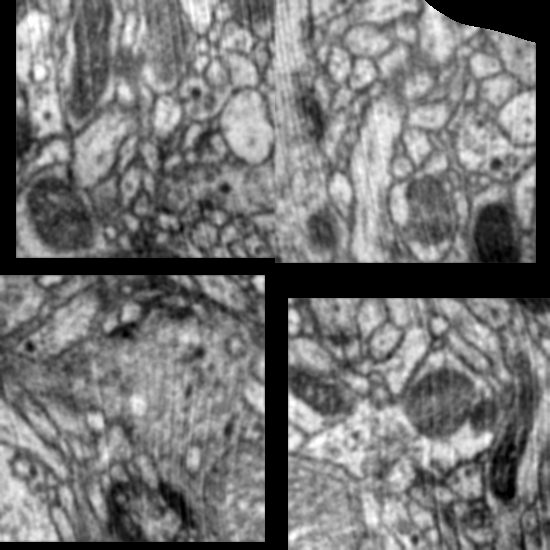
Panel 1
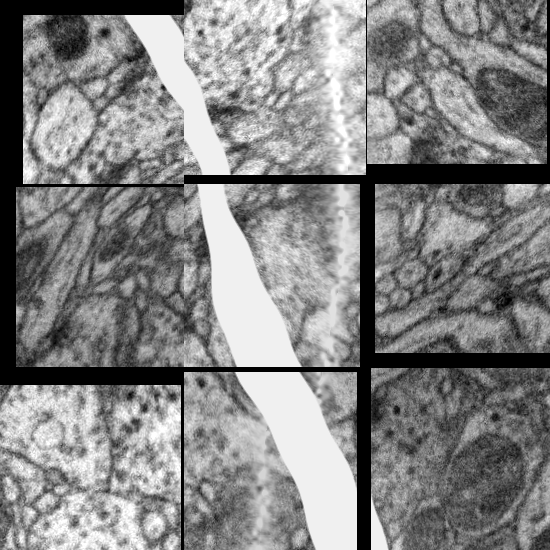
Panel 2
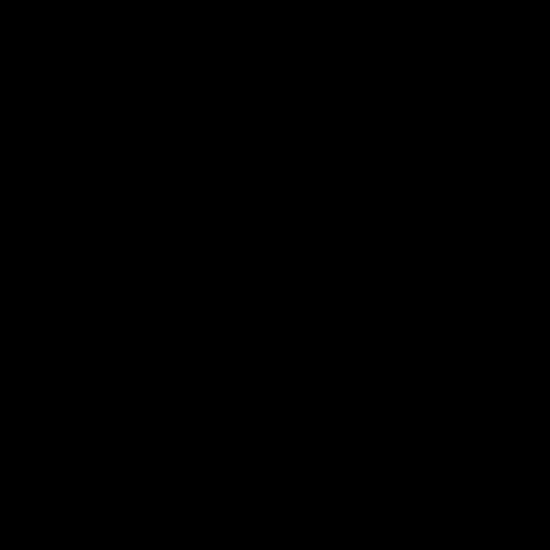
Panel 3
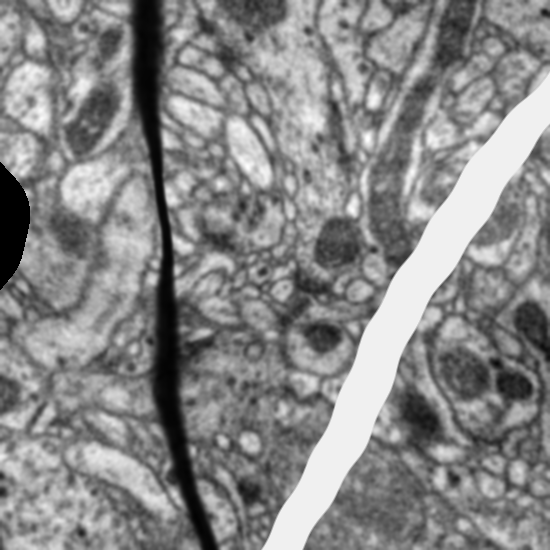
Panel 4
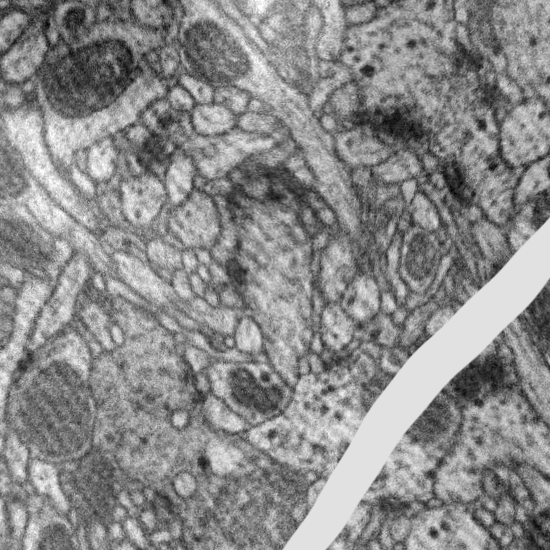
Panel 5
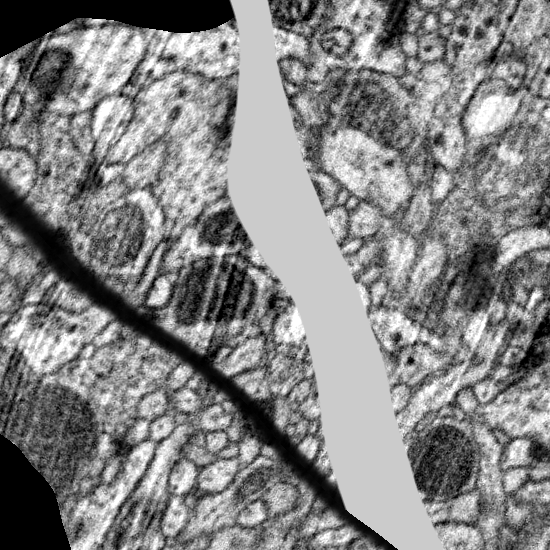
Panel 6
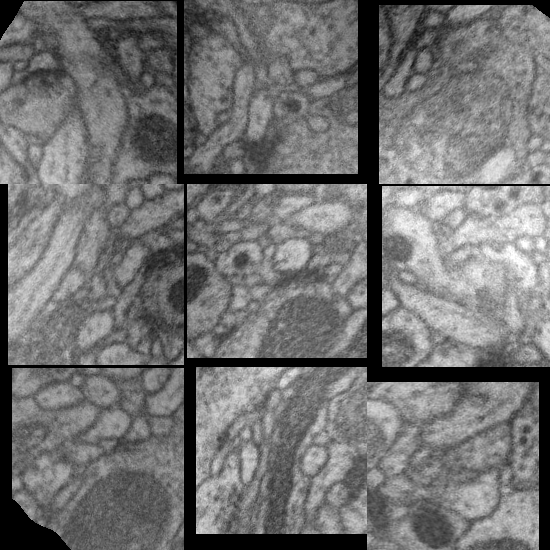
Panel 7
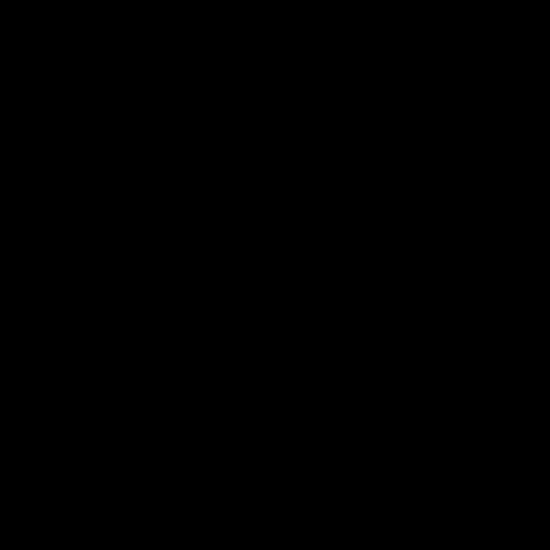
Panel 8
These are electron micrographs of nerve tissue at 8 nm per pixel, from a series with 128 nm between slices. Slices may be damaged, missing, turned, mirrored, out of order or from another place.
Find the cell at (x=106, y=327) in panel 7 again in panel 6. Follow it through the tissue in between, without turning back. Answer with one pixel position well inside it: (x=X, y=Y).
(x=216, y=476)

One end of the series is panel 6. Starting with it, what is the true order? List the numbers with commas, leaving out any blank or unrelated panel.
6, 7, 4, 1, 5, 2

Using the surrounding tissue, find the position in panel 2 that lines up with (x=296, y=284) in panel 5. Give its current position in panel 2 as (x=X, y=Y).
(x=273, y=245)

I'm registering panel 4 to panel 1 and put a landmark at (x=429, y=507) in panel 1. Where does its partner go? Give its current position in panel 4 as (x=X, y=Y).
(x=493, y=478)

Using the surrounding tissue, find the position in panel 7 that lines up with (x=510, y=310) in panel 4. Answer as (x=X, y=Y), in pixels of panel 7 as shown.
(x=457, y=389)

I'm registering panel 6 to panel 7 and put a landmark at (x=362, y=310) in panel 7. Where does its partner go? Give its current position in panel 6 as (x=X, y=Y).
(x=240, y=250)

